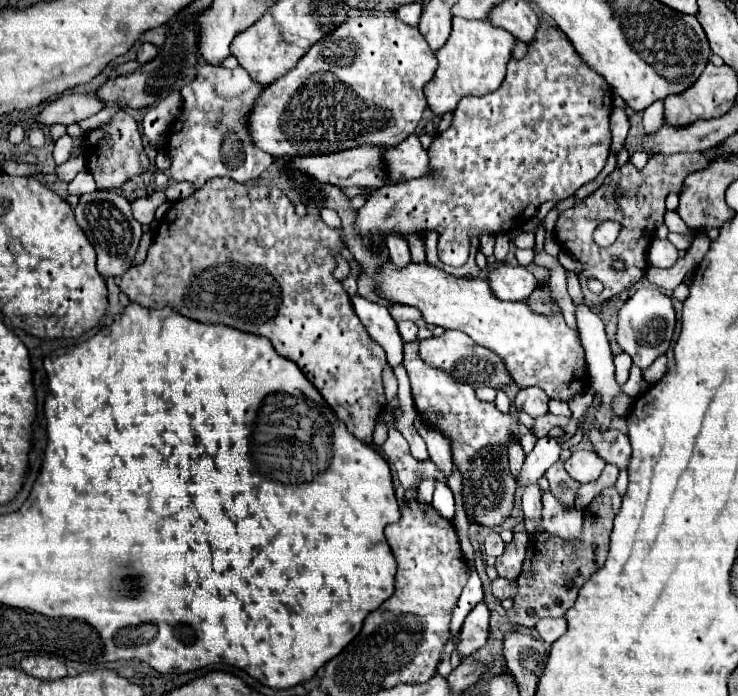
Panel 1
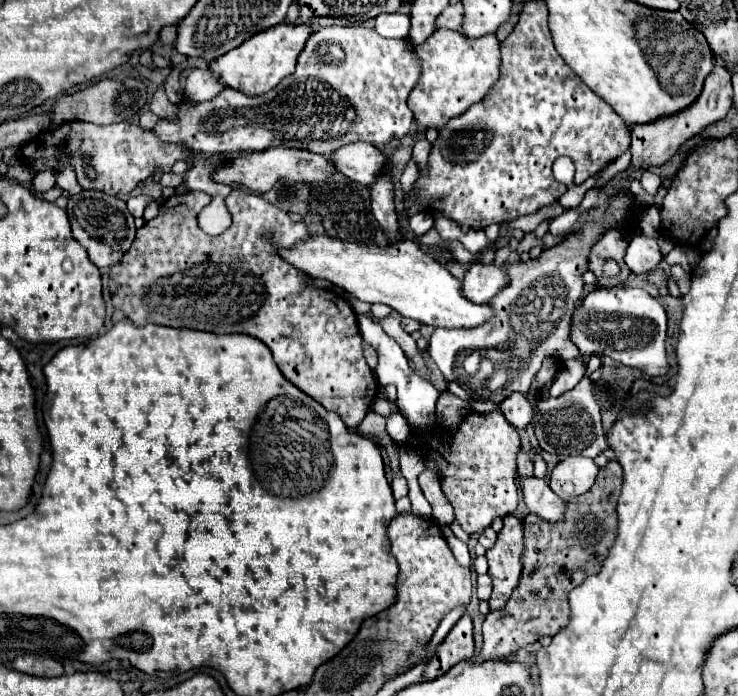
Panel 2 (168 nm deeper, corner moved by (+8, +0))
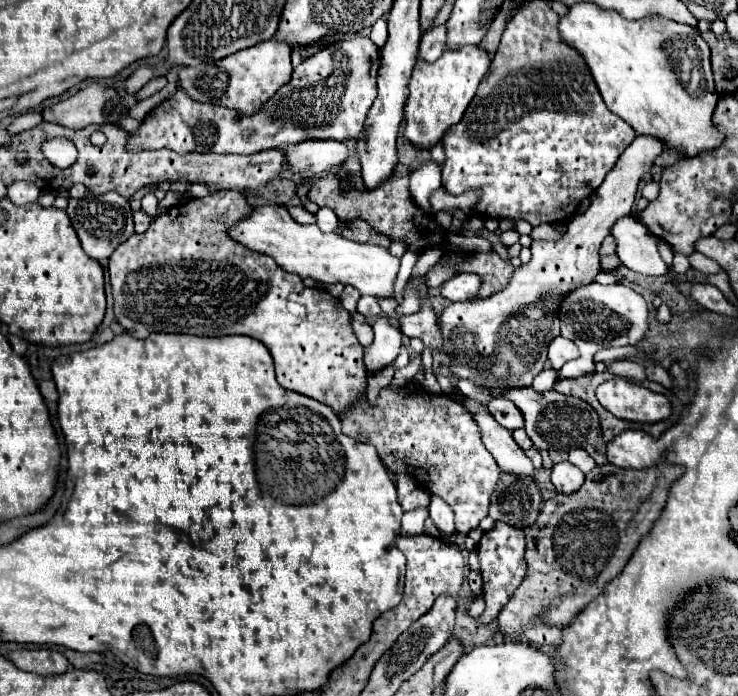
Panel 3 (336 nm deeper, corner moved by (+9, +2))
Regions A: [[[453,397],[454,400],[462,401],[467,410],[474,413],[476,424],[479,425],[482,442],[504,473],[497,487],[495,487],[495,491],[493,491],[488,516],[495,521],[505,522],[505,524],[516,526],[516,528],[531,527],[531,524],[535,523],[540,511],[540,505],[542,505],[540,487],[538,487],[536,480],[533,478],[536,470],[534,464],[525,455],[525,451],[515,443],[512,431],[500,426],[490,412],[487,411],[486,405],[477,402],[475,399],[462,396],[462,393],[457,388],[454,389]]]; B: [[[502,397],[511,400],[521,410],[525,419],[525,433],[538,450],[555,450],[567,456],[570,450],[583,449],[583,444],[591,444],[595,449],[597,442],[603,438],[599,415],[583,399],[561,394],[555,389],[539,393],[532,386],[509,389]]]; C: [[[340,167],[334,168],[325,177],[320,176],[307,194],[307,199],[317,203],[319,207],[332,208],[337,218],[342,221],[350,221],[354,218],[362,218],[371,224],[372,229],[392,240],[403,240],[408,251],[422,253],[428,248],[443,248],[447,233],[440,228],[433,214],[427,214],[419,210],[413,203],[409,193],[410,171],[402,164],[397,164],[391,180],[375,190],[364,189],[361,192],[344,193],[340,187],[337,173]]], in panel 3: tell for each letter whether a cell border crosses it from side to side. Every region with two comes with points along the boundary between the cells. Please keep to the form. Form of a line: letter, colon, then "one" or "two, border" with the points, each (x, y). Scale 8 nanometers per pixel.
A: two, border (504, 473), (518, 476), (532, 477)
B: one
C: one

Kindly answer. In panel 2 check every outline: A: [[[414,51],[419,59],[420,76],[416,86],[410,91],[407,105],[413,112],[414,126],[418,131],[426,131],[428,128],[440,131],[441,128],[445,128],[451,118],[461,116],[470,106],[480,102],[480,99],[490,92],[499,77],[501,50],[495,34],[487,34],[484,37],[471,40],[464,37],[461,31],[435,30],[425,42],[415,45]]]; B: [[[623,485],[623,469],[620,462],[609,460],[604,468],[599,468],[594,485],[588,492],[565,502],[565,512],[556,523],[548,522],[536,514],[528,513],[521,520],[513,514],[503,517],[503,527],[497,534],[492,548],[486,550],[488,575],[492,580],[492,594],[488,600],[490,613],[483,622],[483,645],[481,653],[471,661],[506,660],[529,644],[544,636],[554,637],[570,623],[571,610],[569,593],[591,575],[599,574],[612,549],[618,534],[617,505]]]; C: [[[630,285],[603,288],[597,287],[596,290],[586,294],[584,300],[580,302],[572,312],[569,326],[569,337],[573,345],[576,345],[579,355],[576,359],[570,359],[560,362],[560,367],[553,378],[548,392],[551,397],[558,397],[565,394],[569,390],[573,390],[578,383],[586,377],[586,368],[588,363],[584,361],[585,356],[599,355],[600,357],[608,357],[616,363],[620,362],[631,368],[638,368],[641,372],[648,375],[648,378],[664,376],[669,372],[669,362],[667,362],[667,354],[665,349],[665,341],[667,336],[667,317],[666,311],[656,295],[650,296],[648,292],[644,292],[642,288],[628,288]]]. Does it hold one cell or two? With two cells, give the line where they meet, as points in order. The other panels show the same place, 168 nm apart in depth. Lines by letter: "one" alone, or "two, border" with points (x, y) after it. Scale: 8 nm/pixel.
A: one
B: two, border (523, 520), (524, 550), (519, 582), (507, 602), (490, 612)
C: one

